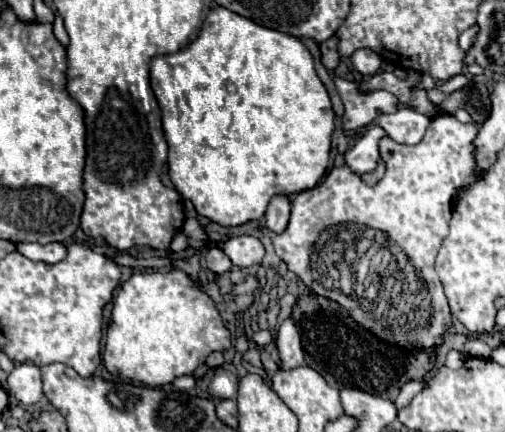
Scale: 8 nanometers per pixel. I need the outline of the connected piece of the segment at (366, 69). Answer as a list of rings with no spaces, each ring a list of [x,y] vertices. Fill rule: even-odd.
[[[355,50],[351,56],[351,62],[355,70],[361,72],[363,76],[373,76],[375,72],[379,72],[379,66],[381,66],[381,58],[373,54],[373,50]]]

